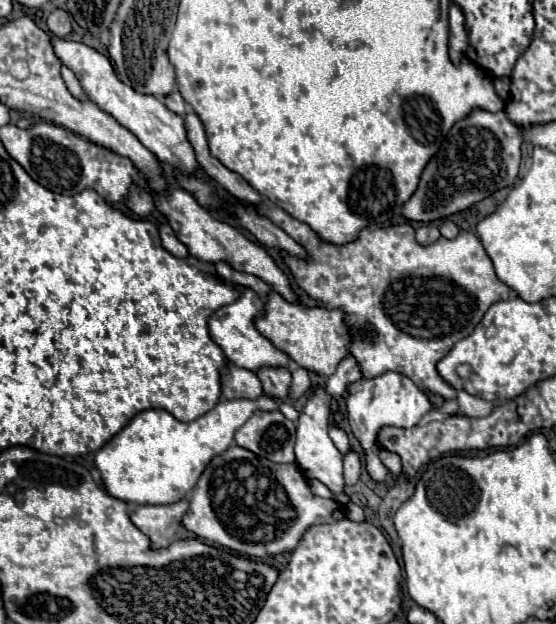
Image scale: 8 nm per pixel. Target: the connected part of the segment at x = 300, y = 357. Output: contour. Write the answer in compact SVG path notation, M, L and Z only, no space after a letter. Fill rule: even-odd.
M270 291L264 301L264 315L256 321L256 329L264 335L276 349L286 353L296 365L314 371L318 375L332 375L336 365L350 355L350 333L344 323L344 313L338 309L324 309L324 307L306 307L302 303L290 303L282 299L276 291Z

